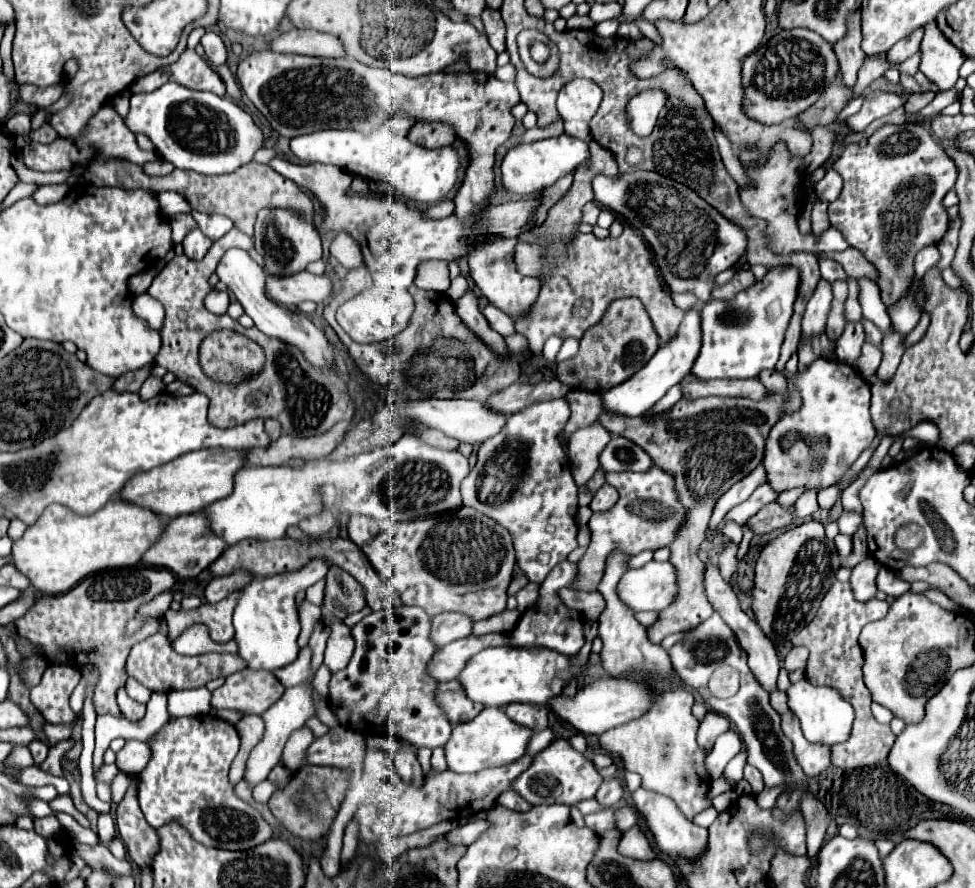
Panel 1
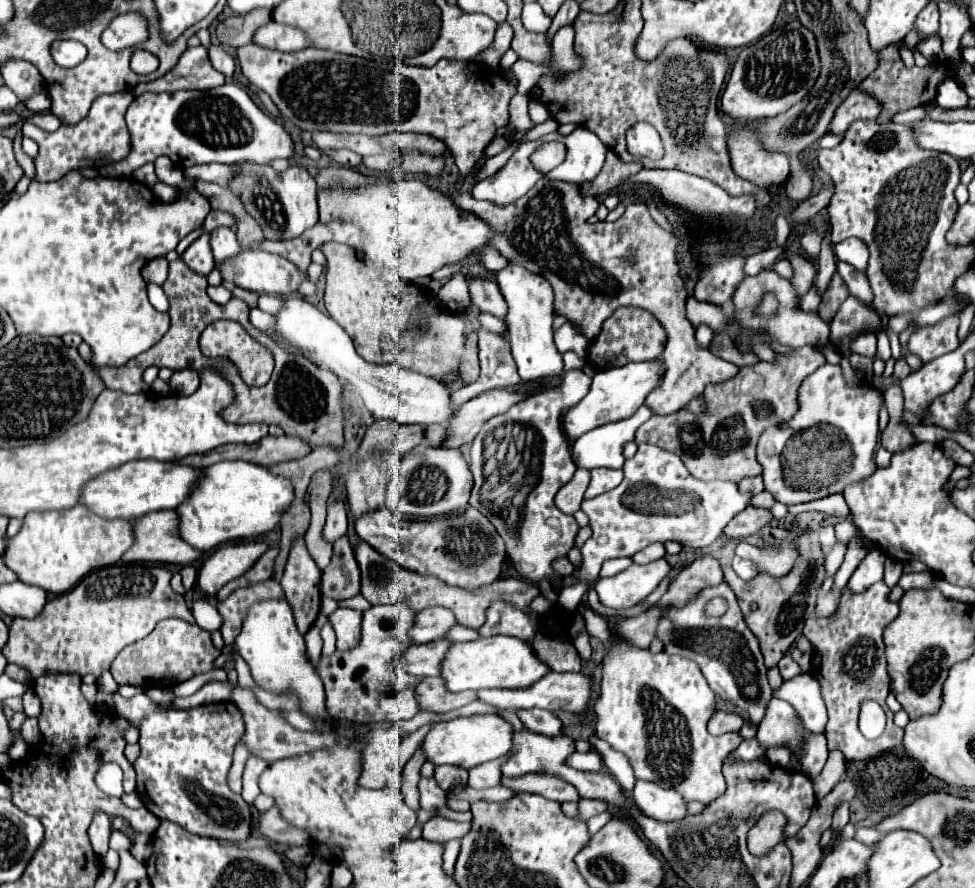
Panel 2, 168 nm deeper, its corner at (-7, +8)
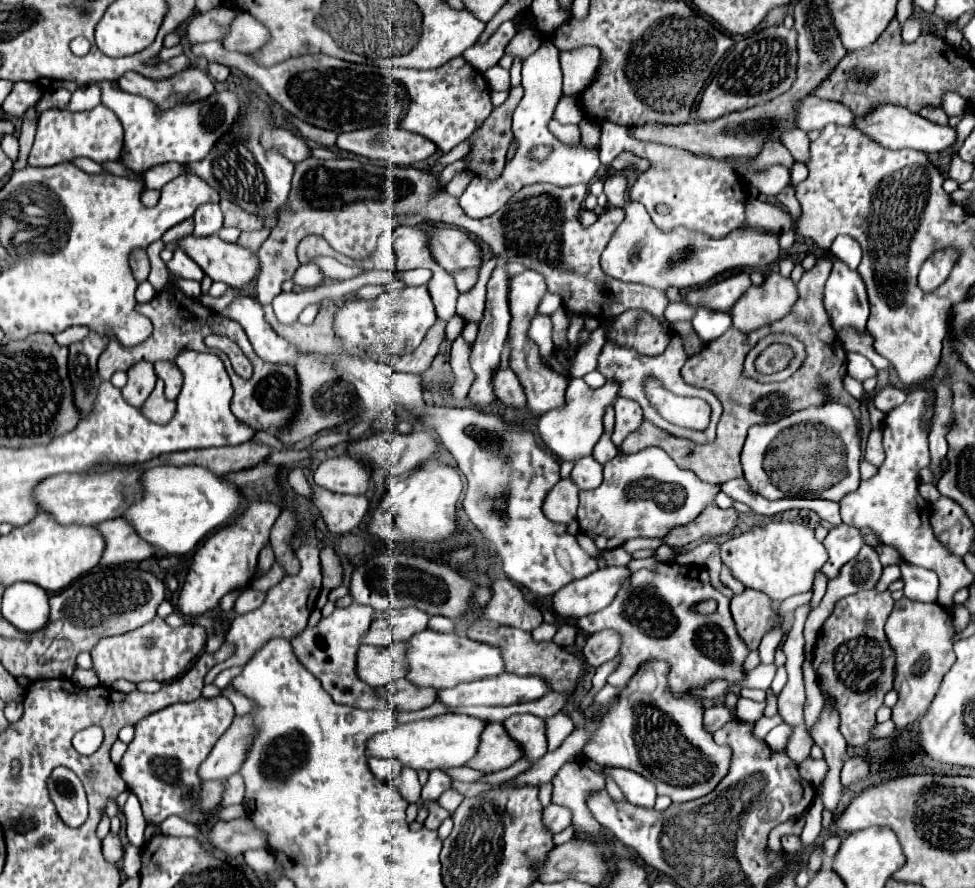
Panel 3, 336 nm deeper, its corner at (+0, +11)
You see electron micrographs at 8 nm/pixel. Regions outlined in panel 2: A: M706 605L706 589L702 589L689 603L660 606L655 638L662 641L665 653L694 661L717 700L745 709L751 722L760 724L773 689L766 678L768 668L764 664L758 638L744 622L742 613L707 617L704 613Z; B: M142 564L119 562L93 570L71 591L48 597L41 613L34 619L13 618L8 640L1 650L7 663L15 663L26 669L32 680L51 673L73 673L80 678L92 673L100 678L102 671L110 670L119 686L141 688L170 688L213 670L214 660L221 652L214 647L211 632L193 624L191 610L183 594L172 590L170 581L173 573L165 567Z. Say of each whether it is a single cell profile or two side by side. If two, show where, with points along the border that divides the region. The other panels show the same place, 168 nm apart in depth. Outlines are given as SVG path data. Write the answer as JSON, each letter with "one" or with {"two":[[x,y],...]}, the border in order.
{"A":"one","B":{"two":[[192,622],[177,617],[162,619],[145,636],[127,645],[109,664],[109,669]]}}

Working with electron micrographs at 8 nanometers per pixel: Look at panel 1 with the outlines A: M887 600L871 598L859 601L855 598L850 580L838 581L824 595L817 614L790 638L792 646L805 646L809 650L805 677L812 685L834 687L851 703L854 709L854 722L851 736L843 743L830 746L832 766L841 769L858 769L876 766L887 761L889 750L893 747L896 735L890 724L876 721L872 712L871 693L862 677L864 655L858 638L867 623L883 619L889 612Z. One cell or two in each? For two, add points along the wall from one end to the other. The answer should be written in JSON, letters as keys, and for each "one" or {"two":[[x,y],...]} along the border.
{"A":"one"}

